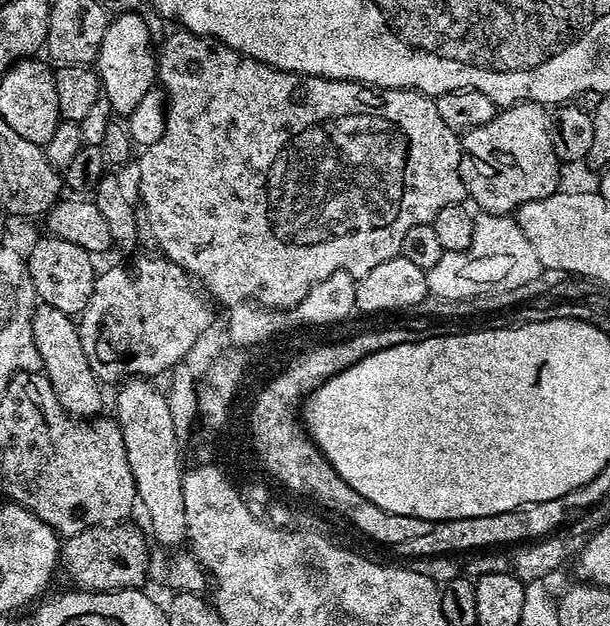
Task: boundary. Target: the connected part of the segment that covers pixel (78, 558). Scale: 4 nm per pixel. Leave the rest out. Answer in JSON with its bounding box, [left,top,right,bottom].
[60,524,151,592]

